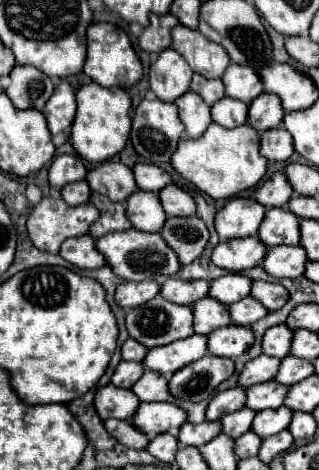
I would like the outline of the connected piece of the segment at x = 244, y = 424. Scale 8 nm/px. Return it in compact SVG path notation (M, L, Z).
M248 407L238 409L234 413L228 413L228 415L224 415L220 419L222 421L222 433L226 433L232 439L238 439L246 431L250 431L254 417L256 417L256 411L254 409L248 409Z

